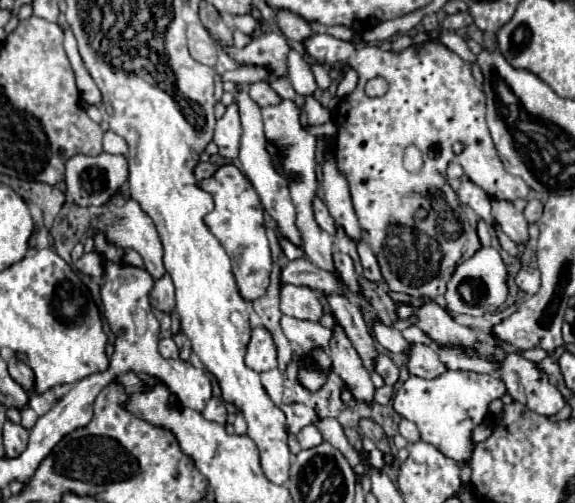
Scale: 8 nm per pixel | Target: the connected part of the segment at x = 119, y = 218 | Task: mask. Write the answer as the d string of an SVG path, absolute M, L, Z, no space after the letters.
M118 194L108 202L108 208L104 214L98 216L98 230L106 234L108 242L120 246L120 248L134 248L142 258L144 258L144 268L152 274L154 280L162 278L166 274L166 268L162 264L162 244L160 244L160 238L158 238L158 232L154 228L154 222L140 210L138 202L134 200L128 200L128 204L124 206L114 206L112 202L118 198Z

